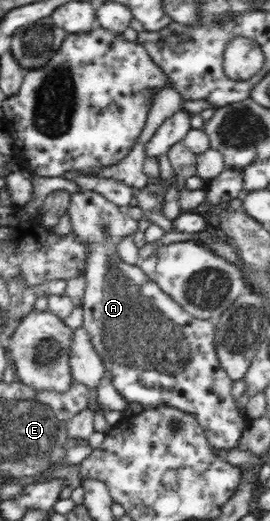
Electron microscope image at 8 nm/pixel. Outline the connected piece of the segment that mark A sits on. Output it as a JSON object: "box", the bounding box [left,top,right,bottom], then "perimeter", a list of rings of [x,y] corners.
{"box":[66,189,248,452],"perimeter":[[[80,189],[80,193],[70,194],[66,214],[70,217],[72,233],[88,245],[88,260],[84,268],[86,287],[80,305],[83,327],[103,360],[107,377],[128,402],[139,402],[144,409],[155,408],[156,405],[181,409],[196,418],[214,448],[222,452],[237,448],[244,430],[248,428],[248,417],[236,406],[232,397],[233,381],[220,365],[216,354],[214,322],[200,320],[186,312],[170,295],[160,290],[138,264],[128,266],[117,253],[117,242],[123,236],[136,232],[137,222],[125,214],[125,208],[116,206],[101,194]]]}

